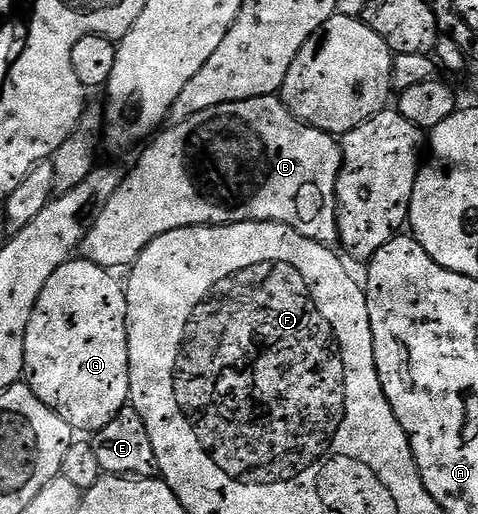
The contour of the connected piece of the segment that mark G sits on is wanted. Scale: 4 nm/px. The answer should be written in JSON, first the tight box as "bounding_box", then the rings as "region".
{"bounding_box":[23,259,131,435],"region":[[[72,259],[65,262],[53,275],[49,275],[49,283],[45,283],[45,291],[41,291],[41,299],[37,299],[37,307],[33,307],[33,315],[29,319],[29,327],[25,331],[25,355],[23,356],[23,372],[26,374],[26,384],[31,386],[33,395],[41,399],[65,423],[71,425],[72,430],[81,432],[83,435],[93,435],[105,423],[112,421],[120,411],[128,408],[131,388],[129,387],[129,343],[127,342],[127,290],[118,281],[118,276],[112,275],[108,270],[102,269],[92,261],[86,259]]]}

